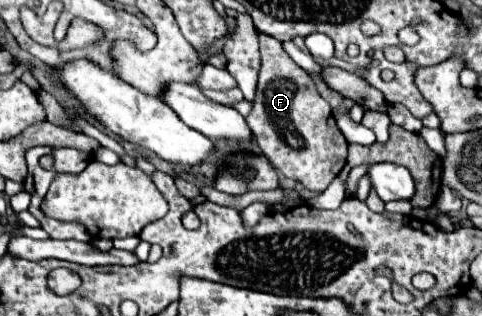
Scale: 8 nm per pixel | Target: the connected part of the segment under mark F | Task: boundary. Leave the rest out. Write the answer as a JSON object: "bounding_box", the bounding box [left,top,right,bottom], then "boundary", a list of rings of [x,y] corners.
{"bounding_box":[245,34,347,192],"boundary":[[[259,34],[259,44],[259,88],[253,112],[245,120],[259,148],[281,174],[301,182],[313,192],[323,192],[345,166],[347,140],[331,116],[329,102],[317,92],[311,76],[289,58],[283,44],[267,34]]]}

